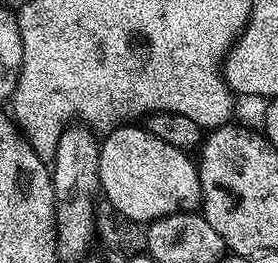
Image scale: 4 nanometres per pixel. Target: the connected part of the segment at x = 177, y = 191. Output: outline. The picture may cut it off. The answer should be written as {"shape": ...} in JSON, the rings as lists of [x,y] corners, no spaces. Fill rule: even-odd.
{"shape":[[[122,124],[101,139],[100,194],[130,221],[149,224],[169,214],[188,214],[202,204],[195,159],[138,124]]]}

